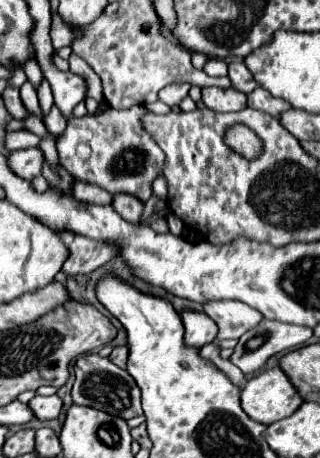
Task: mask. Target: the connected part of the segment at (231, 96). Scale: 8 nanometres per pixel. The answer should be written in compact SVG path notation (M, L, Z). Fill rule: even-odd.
M206 87L202 89L202 101L206 103L208 109L228 113L228 111L242 111L248 107L248 97L246 93L240 93L236 89L222 89L222 87ZM210 91L210 93L206 93Z

